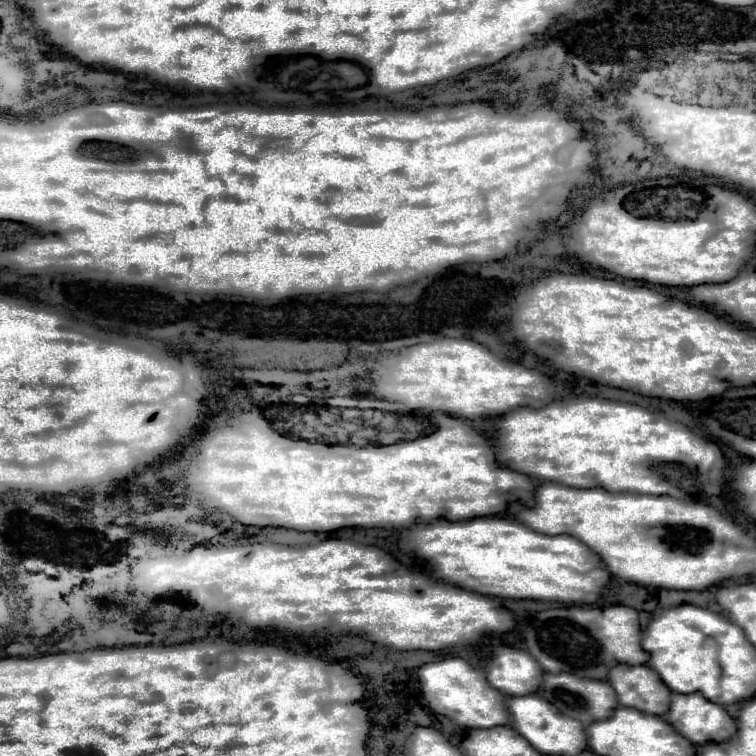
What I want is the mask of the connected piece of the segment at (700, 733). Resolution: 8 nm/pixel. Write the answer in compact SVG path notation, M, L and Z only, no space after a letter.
M672 693L664 719L694 745L722 743L736 733L734 719L726 709L704 699L700 693Z

